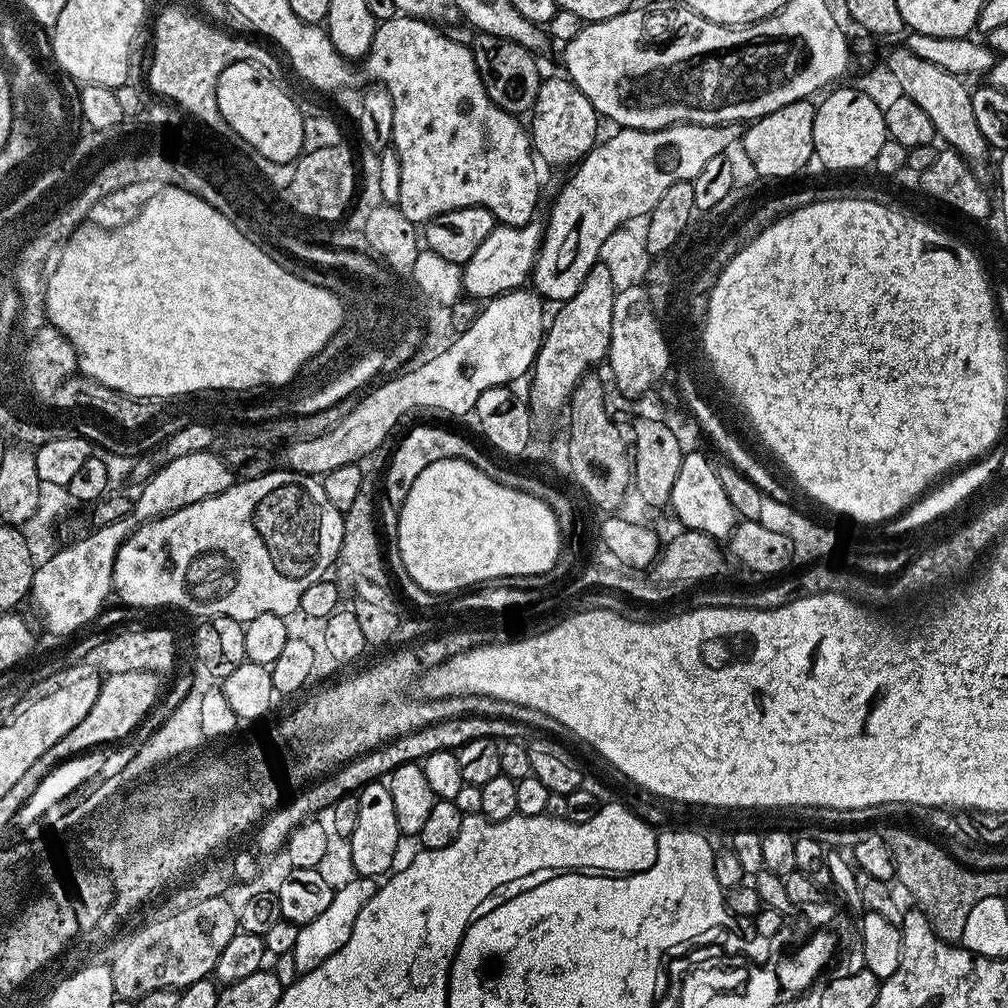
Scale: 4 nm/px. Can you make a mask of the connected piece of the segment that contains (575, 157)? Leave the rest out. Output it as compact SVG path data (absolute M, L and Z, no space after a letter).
M563 75L560 76L554 77L553 80L545 79L540 85L530 113L530 119L532 119L530 139L535 155L541 161L544 159L548 164L575 166L598 143L598 135L596 136L598 114L590 98L586 98L582 90L575 88L571 80Z

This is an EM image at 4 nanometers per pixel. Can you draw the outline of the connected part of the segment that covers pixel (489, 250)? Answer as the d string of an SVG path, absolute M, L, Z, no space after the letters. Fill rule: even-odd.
M534 218L520 228L498 226L490 230L490 235L482 241L482 246L474 250L474 258L463 265L464 292L477 296L480 302L493 300L515 288L525 287L529 283L532 267L536 265L536 256L544 240L544 224Z

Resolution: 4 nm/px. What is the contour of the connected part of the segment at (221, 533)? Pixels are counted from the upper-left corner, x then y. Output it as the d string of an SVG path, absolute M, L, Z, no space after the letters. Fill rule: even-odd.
M273 470L266 473L264 477L241 479L232 484L224 493L214 494L213 497L194 502L193 505L186 505L177 512L158 517L134 529L122 542L117 552L117 558L114 560L112 587L115 595L120 595L121 602L129 604L132 608L181 608L182 611L196 616L195 618L225 616L241 622L258 618L258 614L278 614L288 618L291 617L292 611L295 613L299 609L302 594L319 580L325 579L329 575L328 567L331 569L337 563L337 556L342 546L343 529L343 515L336 509L334 502L326 498L326 490L317 477L307 476L301 472Z

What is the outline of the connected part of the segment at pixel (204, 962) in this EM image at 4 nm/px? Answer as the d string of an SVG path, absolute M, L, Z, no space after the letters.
M224 896L207 898L204 902L197 902L194 906L187 907L162 921L149 919L142 925L110 959L112 969L112 991L121 1000L141 1000L150 990L162 990L163 988L174 988L183 990L200 979L209 979L215 973L218 958L222 950L230 943L230 938L238 930L238 912L231 899Z

